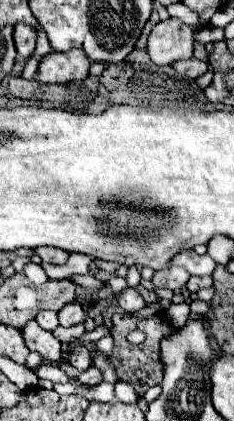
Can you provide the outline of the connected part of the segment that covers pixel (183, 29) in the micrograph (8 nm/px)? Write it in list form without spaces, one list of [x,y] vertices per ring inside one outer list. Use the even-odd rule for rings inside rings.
[[[170,18],[158,22],[148,36],[148,54],[154,64],[174,64],[176,60],[188,60],[194,50],[194,30]]]

